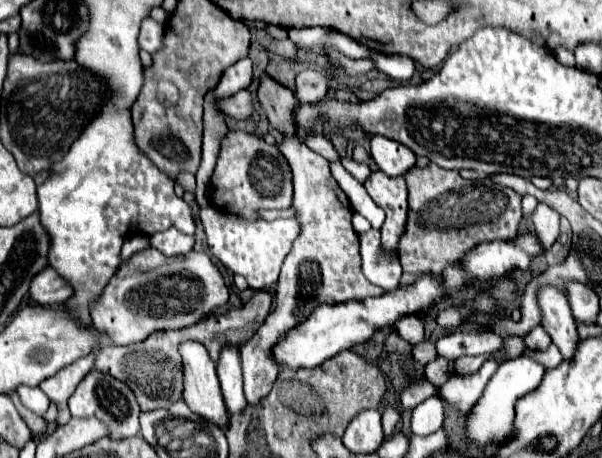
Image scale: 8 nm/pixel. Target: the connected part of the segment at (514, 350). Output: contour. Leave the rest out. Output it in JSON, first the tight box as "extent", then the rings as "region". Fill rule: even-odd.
{"extent":[503,336,525,358],"region":[[[515,336],[515,338],[505,338],[505,348],[503,348],[503,352],[505,352],[507,356],[515,358],[515,356],[521,354],[523,348],[525,348],[525,346],[523,346],[523,342],[521,342],[519,336]]]}

